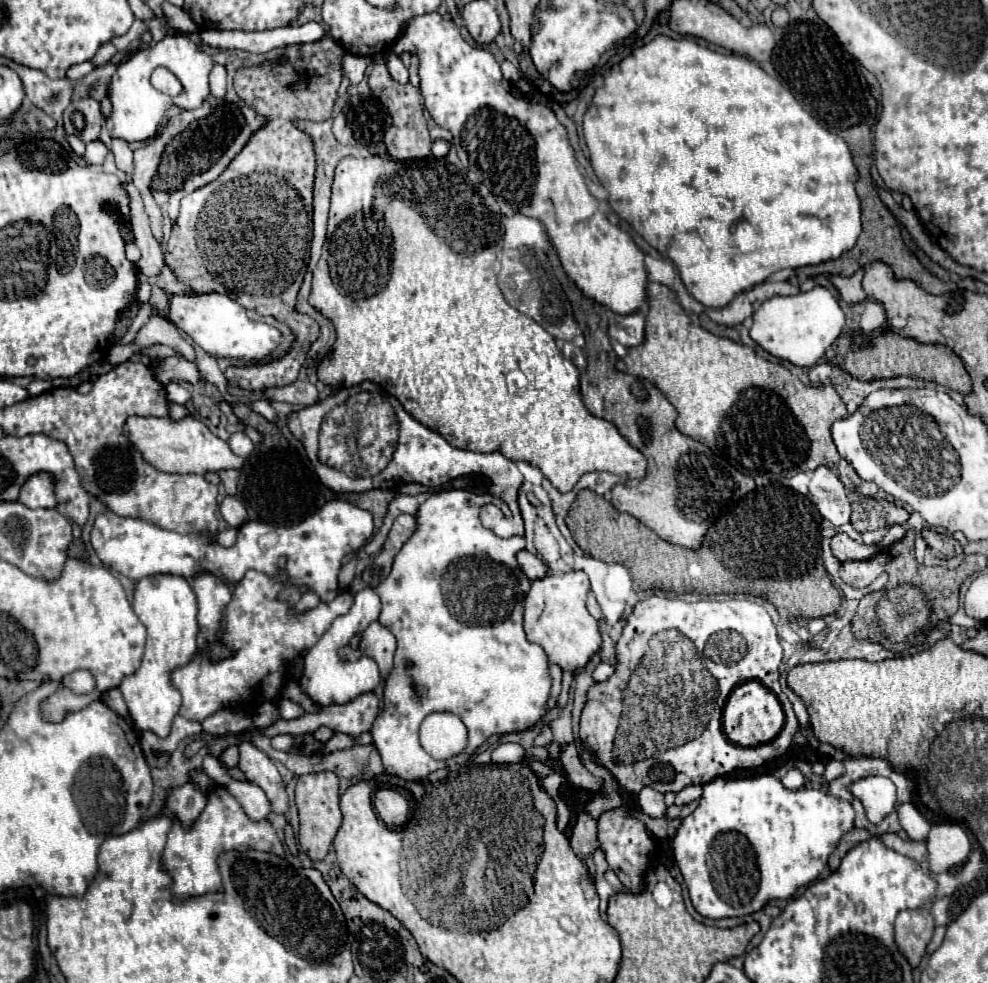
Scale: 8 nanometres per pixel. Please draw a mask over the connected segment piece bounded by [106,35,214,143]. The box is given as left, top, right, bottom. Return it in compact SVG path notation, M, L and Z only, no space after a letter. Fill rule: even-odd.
M166 35L156 45L132 53L124 63L120 63L110 83L110 99L114 107L112 117L106 121L110 137L124 139L126 143L148 141L162 129L166 121L166 111L172 105L180 109L198 109L204 103L204 99L210 95L208 73L212 67L214 61L210 59L210 55L206 55L192 39L184 35ZM156 67L166 67L168 71L172 71L180 79L184 93L178 97L168 97L162 91L156 91L150 83L150 75Z

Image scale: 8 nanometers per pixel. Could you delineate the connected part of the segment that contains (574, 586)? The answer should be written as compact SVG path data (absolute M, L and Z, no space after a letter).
M570 571L564 575L548 575L544 579L532 581L524 599L524 631L528 641L538 643L546 651L548 661L556 663L568 673L584 669L602 647L598 621L586 609L588 591L588 575L582 571Z

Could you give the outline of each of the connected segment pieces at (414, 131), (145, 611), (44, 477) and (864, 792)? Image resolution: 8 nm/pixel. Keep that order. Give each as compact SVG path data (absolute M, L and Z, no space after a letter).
M378 59L374 63L374 71L370 75L370 87L380 97L380 101L386 105L386 109L390 111L390 115L394 119L392 127L386 131L386 137L384 137L384 143L388 147L390 157L398 159L398 161L430 157L432 139L430 139L428 127L426 127L426 119L424 119L424 107L422 107L420 89L412 87L410 83L408 85L400 85L398 81L394 81L390 77L390 73L388 73L388 67L386 67L384 59Z
M152 575L134 583L132 607L138 619L144 623L148 637L140 667L122 679L120 691L126 699L134 725L140 731L152 731L160 737L168 737L172 719L180 709L180 693L170 681L170 669L180 667L196 653L196 595L188 579L180 575Z
M40 471L30 475L22 489L20 489L20 503L24 503L30 509L38 507L56 507L56 495L54 495L54 475Z
M871 776L848 785L848 791L860 799L871 823L880 823L895 809L896 788L892 781L882 776Z

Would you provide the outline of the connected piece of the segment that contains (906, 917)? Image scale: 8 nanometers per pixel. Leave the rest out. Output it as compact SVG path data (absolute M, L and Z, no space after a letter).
M928 909L902 911L896 917L896 943L912 967L916 967L926 953L926 945L932 939L932 931L934 919Z

